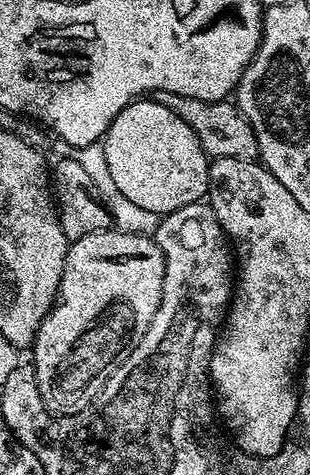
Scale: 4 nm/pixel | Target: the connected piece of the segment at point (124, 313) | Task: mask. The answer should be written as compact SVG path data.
M111 227L69 242L57 298L40 323L32 346L36 387L40 387L40 399L44 399L49 413L71 417L84 411L84 407L96 399L114 368L132 355L160 307L165 270L166 256L153 236L144 233L123 233Z

